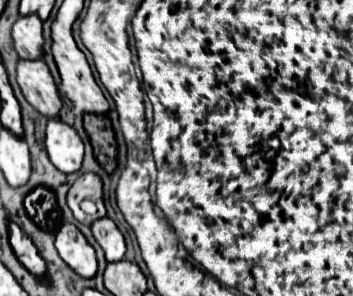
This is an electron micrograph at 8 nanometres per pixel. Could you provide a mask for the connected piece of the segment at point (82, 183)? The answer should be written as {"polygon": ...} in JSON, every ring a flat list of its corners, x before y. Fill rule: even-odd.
{"polygon":[[83,173,83,175,71,185,71,189,69,189,69,193,67,193,67,205,69,205,69,209,73,211,75,219,81,221,81,223,85,223,85,225,91,225,95,219,103,217,103,215,105,215,105,207,103,207,103,183,101,183,99,175,95,175,95,173],[85,197,91,199,91,201,97,205,97,209,99,209,97,215,85,215,85,213,81,211,79,203,81,203]]}

